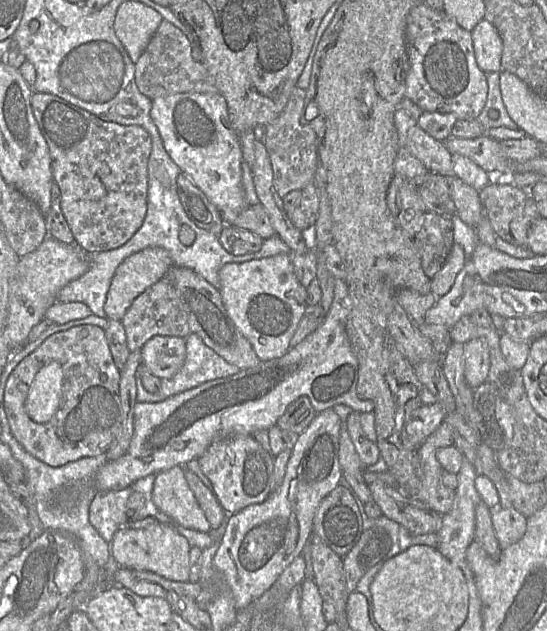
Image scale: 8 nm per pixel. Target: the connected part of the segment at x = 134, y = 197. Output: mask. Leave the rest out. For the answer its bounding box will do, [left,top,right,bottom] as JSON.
[33,92,152,253]

